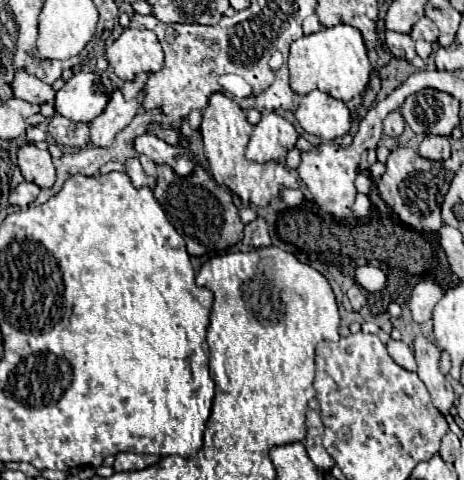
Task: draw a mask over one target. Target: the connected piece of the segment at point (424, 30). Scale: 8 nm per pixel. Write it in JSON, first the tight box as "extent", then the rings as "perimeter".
{"extent":[409,17,439,43],"perimeter":[[[421,17],[421,19],[413,25],[413,29],[411,29],[409,35],[411,35],[413,41],[425,39],[425,41],[429,41],[429,43],[435,43],[437,37],[439,37],[439,31],[437,31],[437,27],[435,27],[435,23],[433,23],[431,19]]]}

